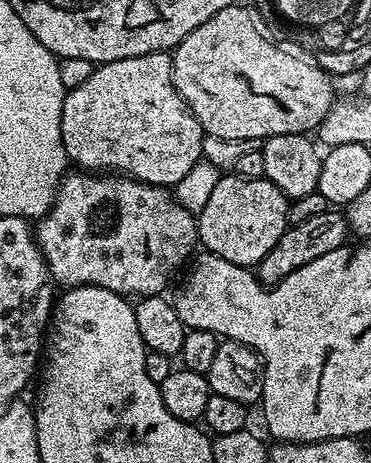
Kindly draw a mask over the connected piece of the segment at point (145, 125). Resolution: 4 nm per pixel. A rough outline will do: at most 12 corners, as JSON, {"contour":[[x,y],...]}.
{"contour":[[171,55],[95,65],[67,90],[75,167],[177,187],[202,125]]}

